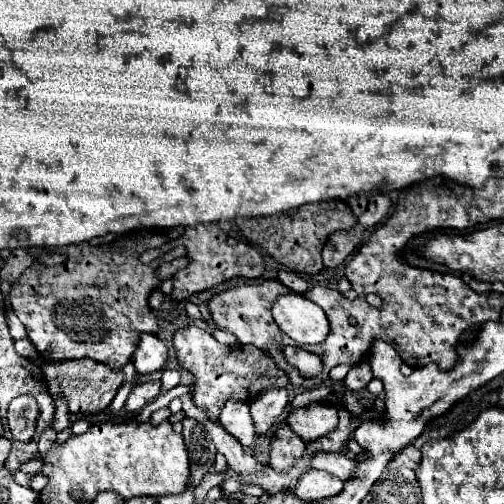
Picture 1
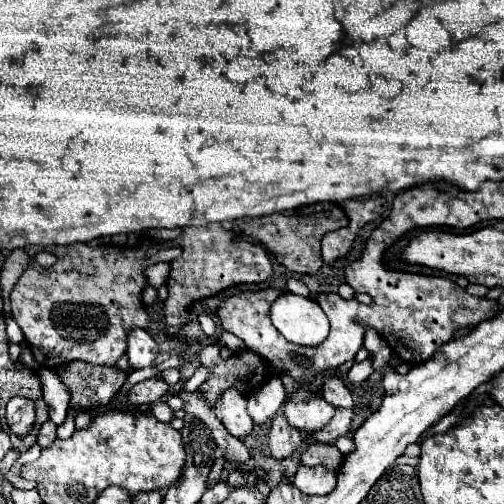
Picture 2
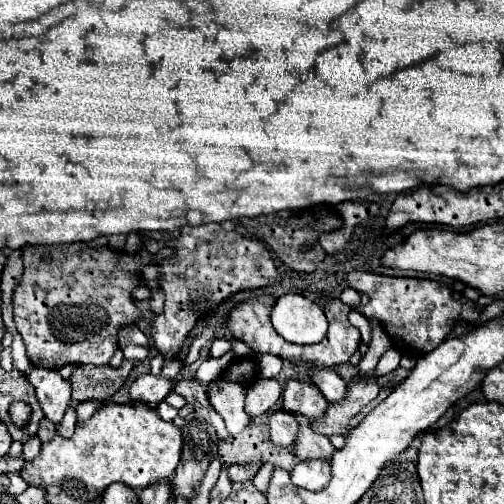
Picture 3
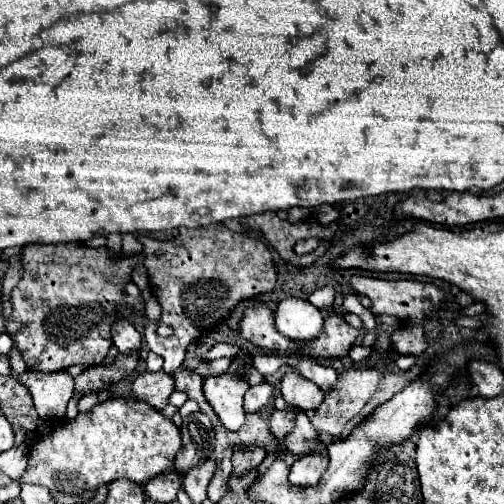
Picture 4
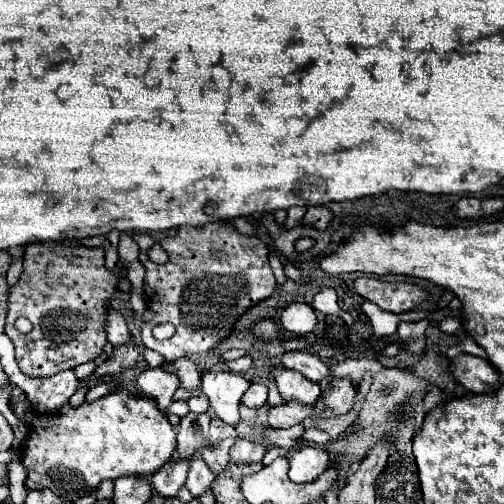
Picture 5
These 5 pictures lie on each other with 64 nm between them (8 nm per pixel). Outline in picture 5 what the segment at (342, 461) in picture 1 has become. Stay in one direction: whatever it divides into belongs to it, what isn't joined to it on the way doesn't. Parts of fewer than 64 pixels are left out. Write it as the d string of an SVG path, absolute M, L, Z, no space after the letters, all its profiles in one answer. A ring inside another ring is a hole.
M304 422L288 428L288 430L274 430L274 428L266 428L264 438L268 444L272 446L280 446L280 448L288 448L288 450L298 450L302 448L302 444L308 444L304 440Z

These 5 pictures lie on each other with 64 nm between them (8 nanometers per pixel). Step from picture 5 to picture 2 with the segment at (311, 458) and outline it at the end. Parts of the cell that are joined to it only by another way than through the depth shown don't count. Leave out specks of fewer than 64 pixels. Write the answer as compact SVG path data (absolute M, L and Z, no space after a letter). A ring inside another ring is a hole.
M298 466L298 472L294 476L294 486L308 496L314 494L328 494L336 488L336 474L316 466L316 468L308 468L308 466Z

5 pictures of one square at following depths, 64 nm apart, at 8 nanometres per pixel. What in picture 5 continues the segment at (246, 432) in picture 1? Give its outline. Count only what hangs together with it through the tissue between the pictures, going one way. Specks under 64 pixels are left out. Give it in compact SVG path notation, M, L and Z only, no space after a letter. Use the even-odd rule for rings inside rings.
M204 372L202 394L210 400L210 408L230 426L240 422L240 402L250 382L234 372Z

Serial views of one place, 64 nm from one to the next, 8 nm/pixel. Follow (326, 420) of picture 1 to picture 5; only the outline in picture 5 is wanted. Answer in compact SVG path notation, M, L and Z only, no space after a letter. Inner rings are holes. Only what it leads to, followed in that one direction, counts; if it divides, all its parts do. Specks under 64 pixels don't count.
M274 368L272 376L274 376L274 380L278 384L278 392L282 394L284 400L296 400L296 402L302 402L302 404L314 404L322 394L320 384L308 380L306 376L302 376L296 370Z

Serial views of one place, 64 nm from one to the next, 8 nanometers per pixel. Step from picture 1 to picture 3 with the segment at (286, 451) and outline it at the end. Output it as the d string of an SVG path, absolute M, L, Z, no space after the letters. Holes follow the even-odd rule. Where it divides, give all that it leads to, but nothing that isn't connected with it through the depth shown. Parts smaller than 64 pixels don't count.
M276 410L270 416L270 440L274 446L280 448L288 448L294 446L298 436L298 422L294 420L292 414L284 412L284 410Z

